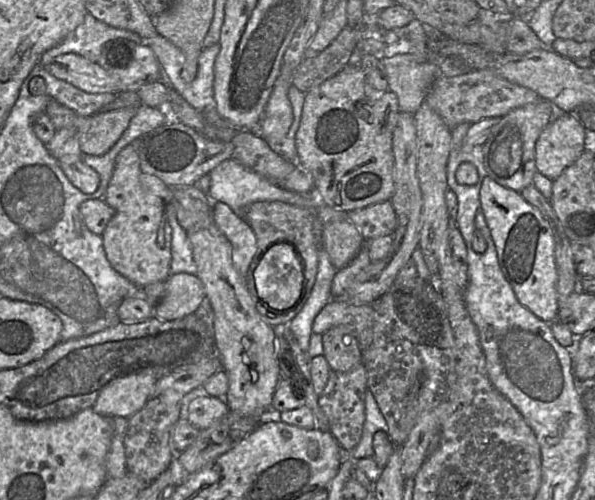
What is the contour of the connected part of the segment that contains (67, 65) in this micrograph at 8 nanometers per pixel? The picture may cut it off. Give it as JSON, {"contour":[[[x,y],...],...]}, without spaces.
{"contour":[[[74,53],[57,56],[44,68],[56,78],[87,93],[118,94],[121,92],[119,81],[108,74],[98,63],[93,63]]]}

